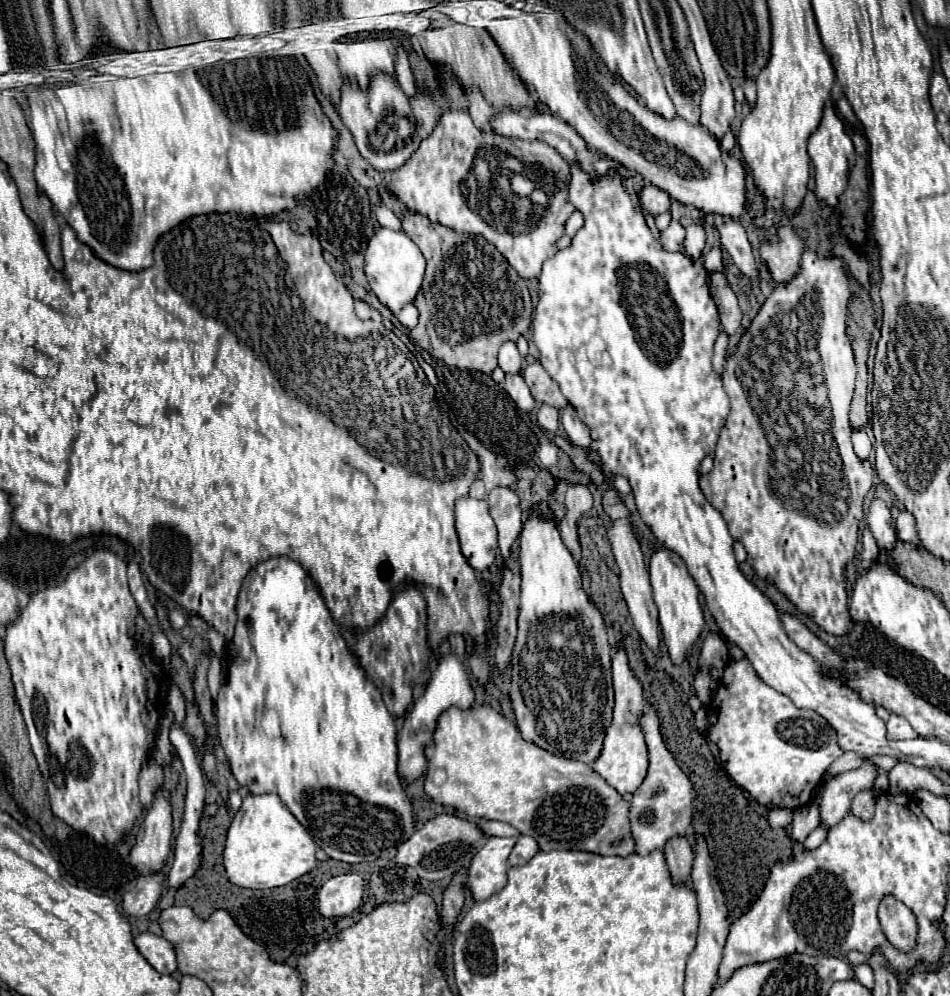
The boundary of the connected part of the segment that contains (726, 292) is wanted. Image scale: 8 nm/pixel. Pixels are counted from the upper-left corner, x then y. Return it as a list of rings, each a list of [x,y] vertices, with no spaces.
[[[711,273],[711,295],[717,303],[717,309],[719,309],[719,315],[721,315],[721,325],[725,329],[727,335],[735,335],[741,327],[741,309],[739,309],[739,303],[737,303],[737,297],[735,293],[727,287],[727,277],[725,273]]]

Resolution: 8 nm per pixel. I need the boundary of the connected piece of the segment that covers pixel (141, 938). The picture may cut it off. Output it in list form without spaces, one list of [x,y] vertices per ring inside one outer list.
[[[141,933],[135,937],[133,943],[137,951],[147,959],[147,963],[161,975],[171,975],[177,971],[175,949],[165,937],[157,937],[153,933]]]

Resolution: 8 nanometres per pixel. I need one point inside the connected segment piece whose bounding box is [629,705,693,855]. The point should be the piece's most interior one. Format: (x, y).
(662, 807)

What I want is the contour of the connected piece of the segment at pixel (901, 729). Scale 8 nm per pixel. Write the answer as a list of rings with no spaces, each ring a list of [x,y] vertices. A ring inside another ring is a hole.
[[[891,715],[889,717],[889,721],[887,721],[887,735],[889,735],[889,741],[917,737],[917,733],[911,729],[911,725],[899,715]]]

